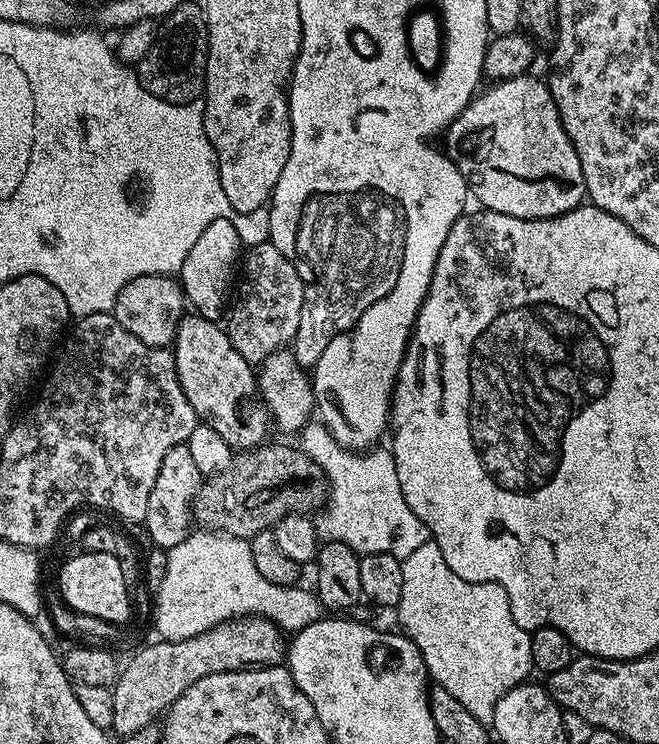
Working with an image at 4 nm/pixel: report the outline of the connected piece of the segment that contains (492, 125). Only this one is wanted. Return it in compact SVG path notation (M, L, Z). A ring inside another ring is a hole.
M525 74L518 78L510 78L502 80L491 85L489 92L481 91L465 108L462 114L458 114L456 119L448 125L446 129L446 137L452 144L459 142L463 136L480 136L481 144L477 146L476 153L468 160L468 168L466 167L466 179L468 181L468 191L473 201L477 200L481 209L489 212L497 212L498 214L510 214L514 218L526 218L527 220L545 220L546 218L554 218L566 214L570 210L579 208L585 203L586 193L584 190L584 175L582 174L582 162L578 162L578 150L574 150L574 146L570 142L570 138L566 134L566 130L562 126L562 118L558 114L558 106L554 102L554 98L550 94L547 83L543 79L532 76L533 74Z

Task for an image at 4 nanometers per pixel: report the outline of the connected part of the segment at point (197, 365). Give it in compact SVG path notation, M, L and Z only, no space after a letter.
M185 314L180 320L170 351L176 360L178 382L186 394L190 406L194 406L197 417L203 423L214 426L214 430L218 430L218 434L222 434L222 438L232 449L259 448L269 439L270 417L268 407L264 405L260 394L257 373L254 371L253 365L248 364L246 358L242 358L242 354L238 354L238 350L234 350L227 331L217 321L207 320L195 314Z

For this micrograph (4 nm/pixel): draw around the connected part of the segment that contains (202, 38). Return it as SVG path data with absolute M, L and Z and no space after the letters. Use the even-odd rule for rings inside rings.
M182 2L158 24L158 35L152 49L135 65L140 85L150 94L171 104L188 104L204 95L204 75L208 57L208 18L199 3Z

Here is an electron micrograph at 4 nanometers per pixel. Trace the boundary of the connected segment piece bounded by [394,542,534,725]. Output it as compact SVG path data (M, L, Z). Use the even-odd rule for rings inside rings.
M435 542L418 546L414 554L402 561L402 598L394 610L394 616L400 619L399 627L403 635L409 636L414 646L418 646L435 687L447 690L467 712L486 725L492 723L498 700L507 691L525 683L531 677L528 675L533 675L530 654L532 638L525 628L514 622L506 590L489 580L479 584L476 580L458 578L458 574L446 566L446 558L442 558L442 550L438 550Z

